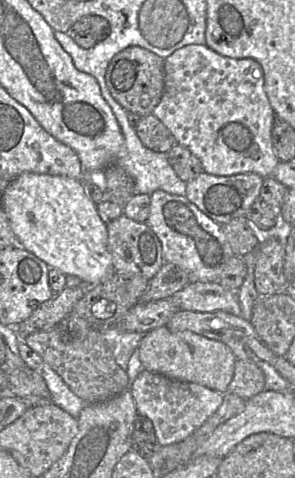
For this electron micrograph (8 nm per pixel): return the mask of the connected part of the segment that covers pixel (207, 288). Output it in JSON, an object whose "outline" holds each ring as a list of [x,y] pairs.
{"outline":[[[217,282],[189,283],[170,297],[179,310],[198,312],[225,311],[240,315],[241,307],[236,292],[224,288]]]}

